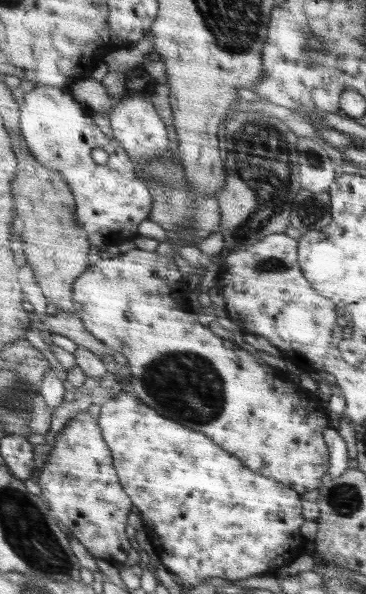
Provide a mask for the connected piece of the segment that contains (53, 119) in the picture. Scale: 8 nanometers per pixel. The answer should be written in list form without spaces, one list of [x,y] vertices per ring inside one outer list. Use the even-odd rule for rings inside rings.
[[[38,85],[24,96],[20,109],[20,128],[31,153],[44,166],[58,171],[67,179],[74,192],[78,210],[75,214],[80,228],[88,232],[94,246],[116,246],[124,240],[139,237],[138,226],[149,218],[152,196],[146,182],[135,175],[133,162],[121,148],[120,142],[104,136],[92,122],[88,110],[84,110],[71,94],[60,87]],[[102,148],[108,152],[106,164],[94,164],[90,152]]]

